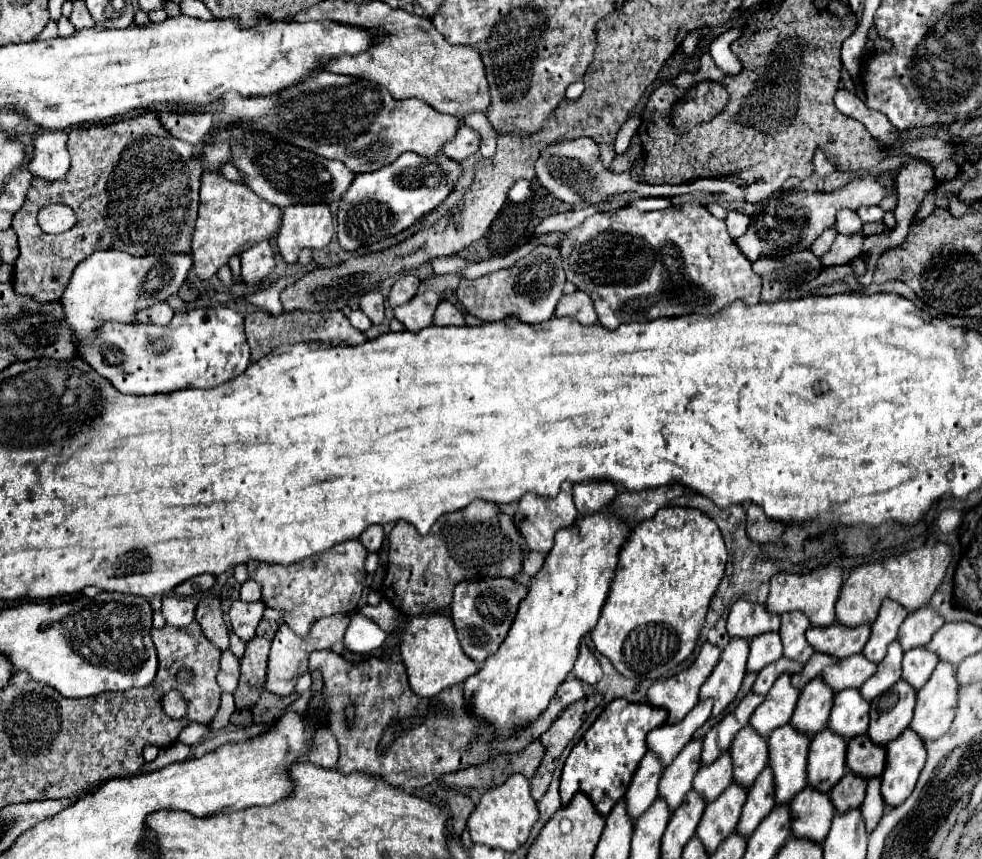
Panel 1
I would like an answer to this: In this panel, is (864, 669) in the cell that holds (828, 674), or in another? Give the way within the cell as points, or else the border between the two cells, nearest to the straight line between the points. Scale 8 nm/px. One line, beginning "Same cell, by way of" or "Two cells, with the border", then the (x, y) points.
Same cell, by way of (846, 676)

